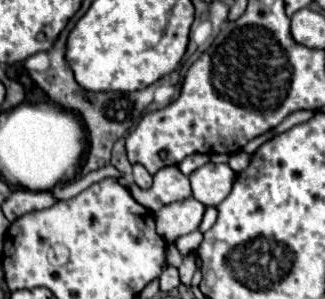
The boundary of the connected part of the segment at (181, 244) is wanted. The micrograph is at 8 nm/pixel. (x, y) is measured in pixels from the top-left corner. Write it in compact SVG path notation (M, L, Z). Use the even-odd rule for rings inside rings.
M195 230L191 234L187 234L187 236L179 236L179 240L175 240L173 244L181 252L181 256L195 254L197 266L201 266L201 260L199 260L199 244L201 244L201 240L203 240L203 234L199 230Z

